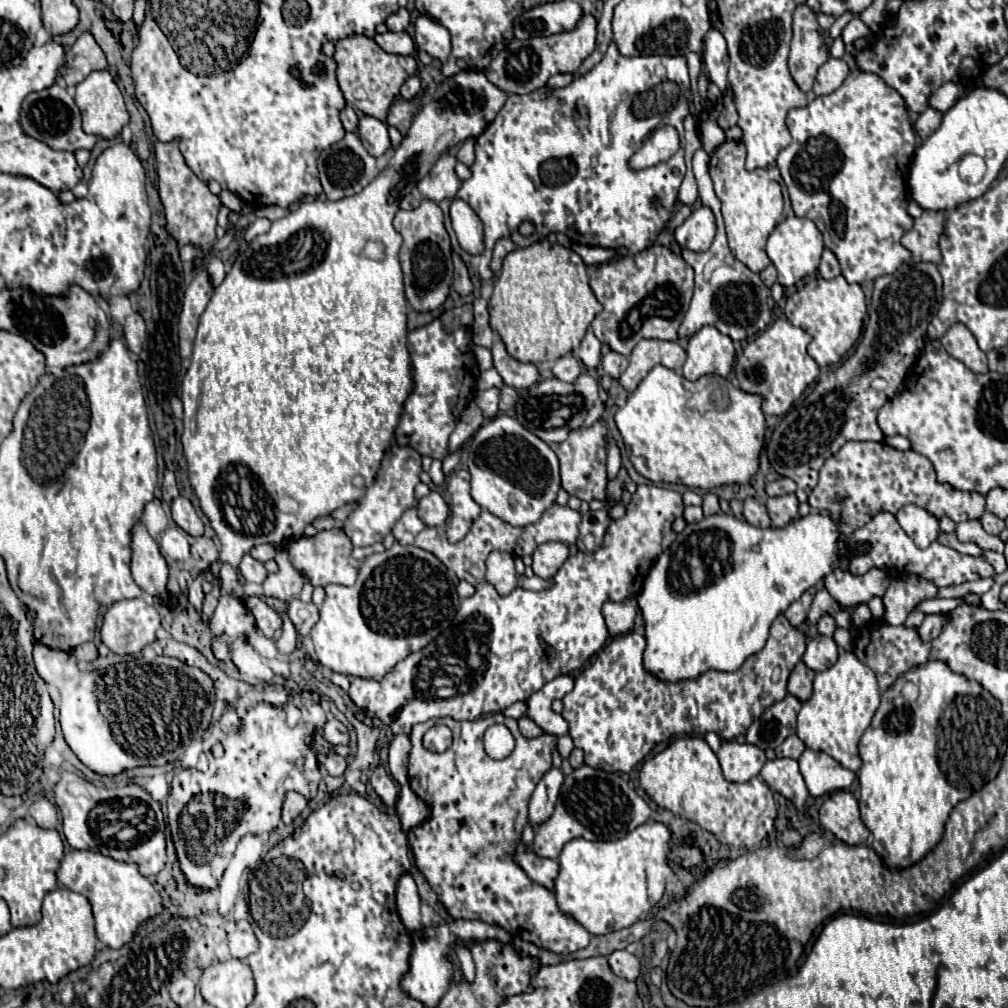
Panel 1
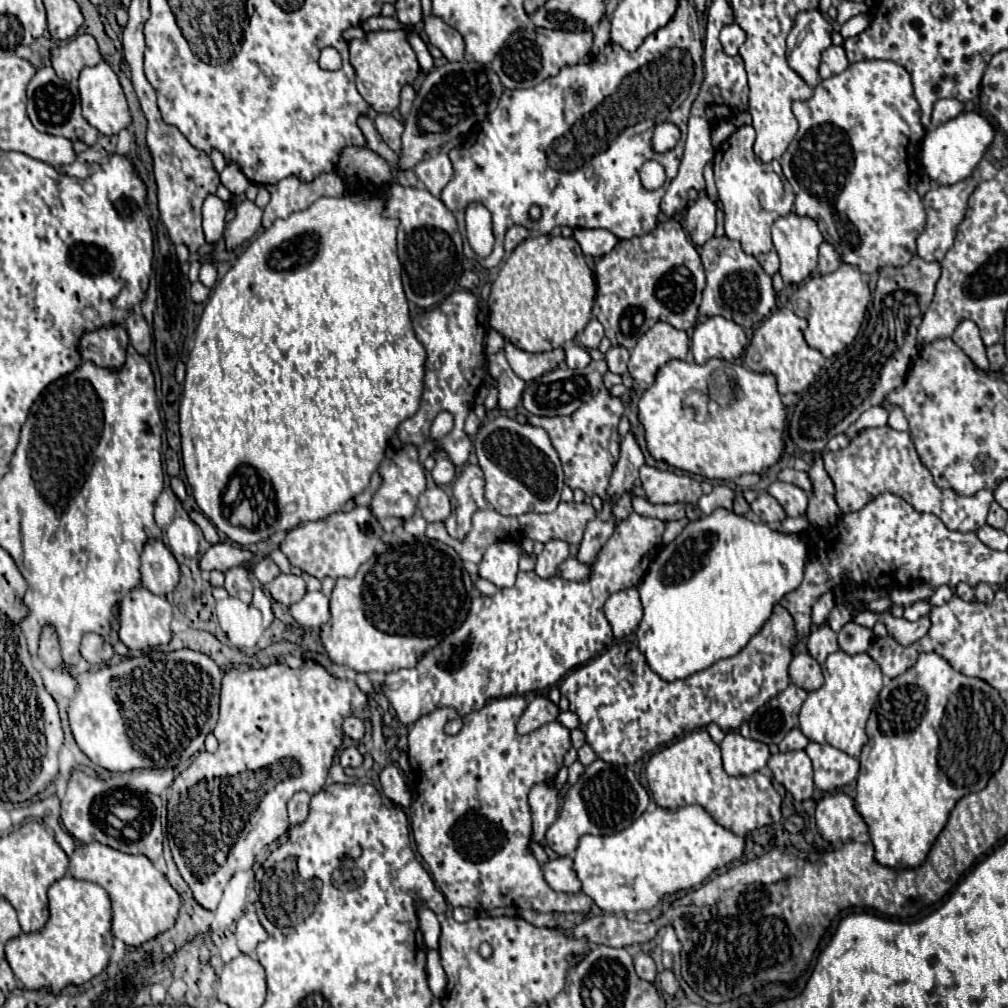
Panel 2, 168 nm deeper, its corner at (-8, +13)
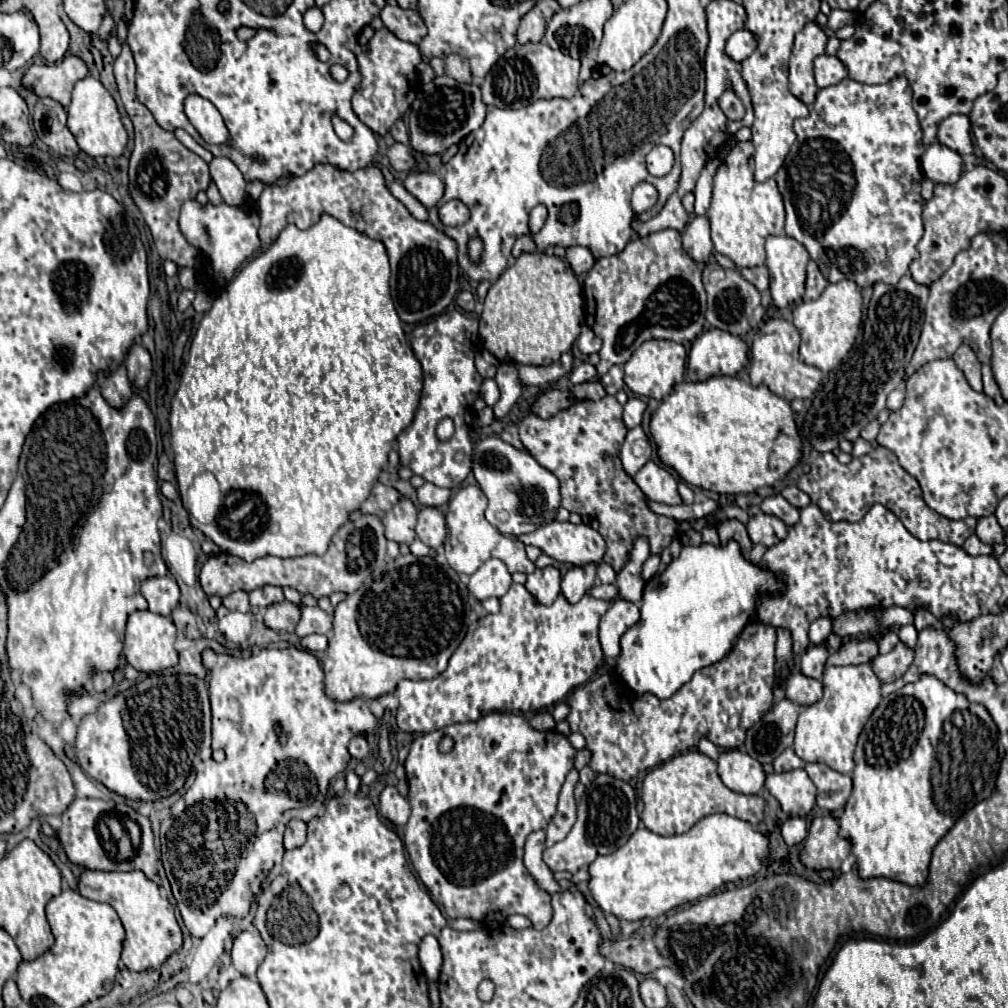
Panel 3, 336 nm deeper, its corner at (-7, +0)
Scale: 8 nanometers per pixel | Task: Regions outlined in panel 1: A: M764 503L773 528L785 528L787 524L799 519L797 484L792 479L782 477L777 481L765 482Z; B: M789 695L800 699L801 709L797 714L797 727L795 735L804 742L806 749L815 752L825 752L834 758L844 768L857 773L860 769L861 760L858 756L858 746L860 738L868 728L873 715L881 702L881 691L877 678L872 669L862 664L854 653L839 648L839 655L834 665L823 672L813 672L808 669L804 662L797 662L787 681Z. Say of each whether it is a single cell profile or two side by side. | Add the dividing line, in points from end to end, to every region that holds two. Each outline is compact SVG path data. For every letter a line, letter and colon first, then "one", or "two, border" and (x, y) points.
A: two, border (796, 493), (792, 492), (766, 497)
B: two, border (815, 673), (811, 695), (802, 703)

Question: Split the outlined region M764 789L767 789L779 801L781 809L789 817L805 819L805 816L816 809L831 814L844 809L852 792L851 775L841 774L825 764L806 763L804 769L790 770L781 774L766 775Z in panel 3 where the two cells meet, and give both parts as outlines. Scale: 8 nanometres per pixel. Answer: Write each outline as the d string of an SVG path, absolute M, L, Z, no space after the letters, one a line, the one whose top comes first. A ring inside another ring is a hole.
M806 763L804 768L816 787L816 808L831 814L844 809L852 792L851 775L841 774L825 764Z
M804 769L766 775L764 789L779 801L789 817L805 819L816 809L816 787Z

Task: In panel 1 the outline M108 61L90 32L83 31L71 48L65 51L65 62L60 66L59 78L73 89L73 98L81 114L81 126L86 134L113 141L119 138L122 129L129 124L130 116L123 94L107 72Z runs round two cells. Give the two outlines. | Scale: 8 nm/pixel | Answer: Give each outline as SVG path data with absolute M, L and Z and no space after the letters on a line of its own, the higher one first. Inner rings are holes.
M83 31L71 48L65 51L65 62L60 66L59 78L69 89L82 82L88 74L105 70L108 61L90 32Z
M107 70L94 71L73 89L73 98L81 114L81 126L86 134L113 141L119 138L122 129L129 124L130 116L123 94L113 82Z

